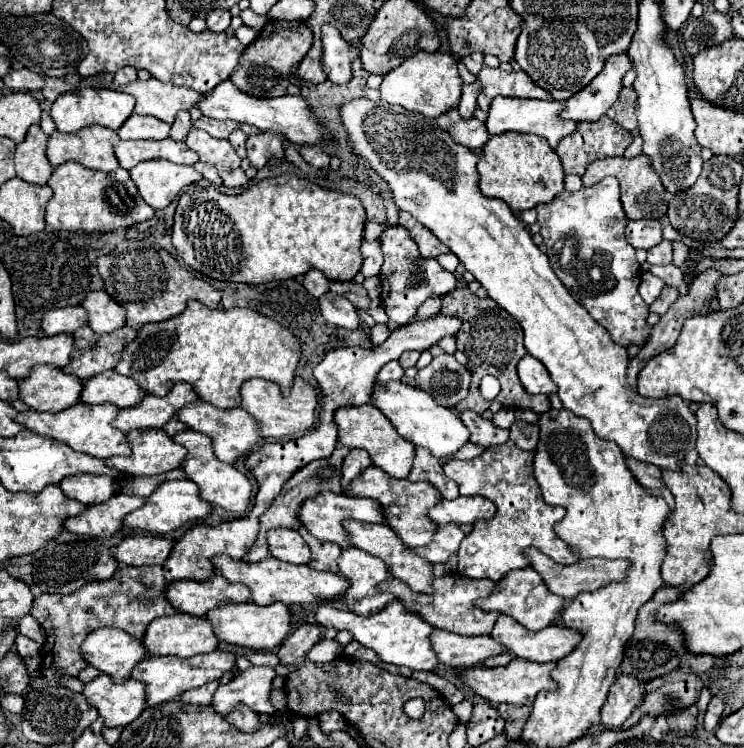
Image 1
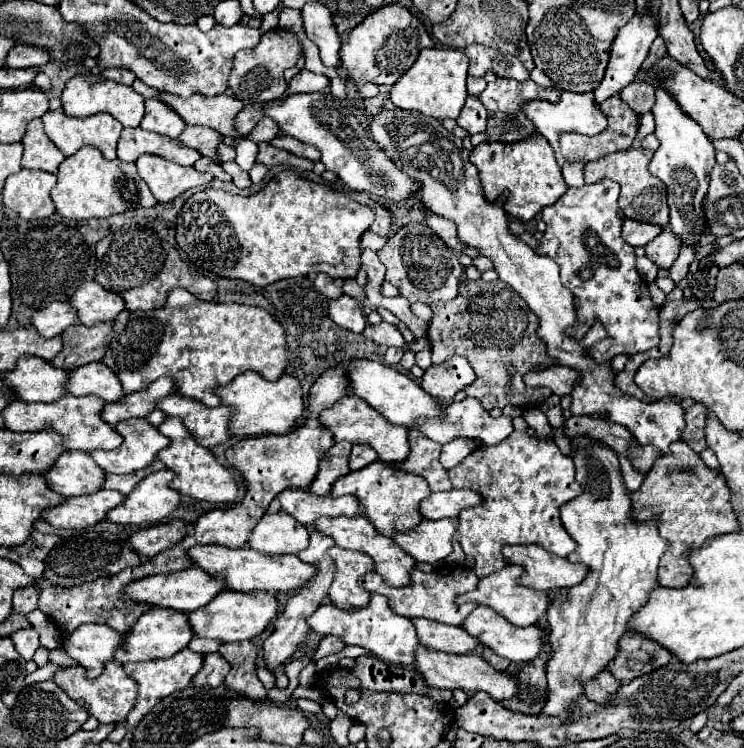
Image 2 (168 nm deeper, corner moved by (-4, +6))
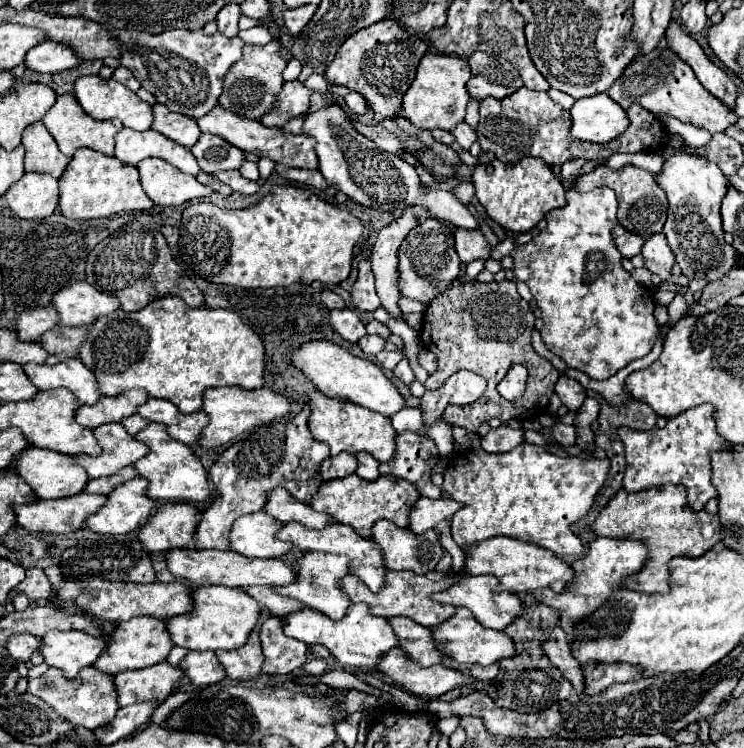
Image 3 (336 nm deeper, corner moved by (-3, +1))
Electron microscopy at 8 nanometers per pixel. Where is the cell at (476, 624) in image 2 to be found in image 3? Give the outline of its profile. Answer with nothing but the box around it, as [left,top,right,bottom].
[433,608,515,666]

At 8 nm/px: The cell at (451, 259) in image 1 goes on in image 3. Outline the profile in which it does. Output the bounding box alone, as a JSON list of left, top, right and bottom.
[490,237,516,261]

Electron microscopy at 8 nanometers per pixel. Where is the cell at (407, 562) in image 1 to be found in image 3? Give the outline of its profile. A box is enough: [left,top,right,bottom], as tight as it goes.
[279,522,387,592]

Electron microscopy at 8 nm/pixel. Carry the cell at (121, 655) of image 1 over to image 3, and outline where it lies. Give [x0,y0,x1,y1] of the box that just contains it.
[41,630,105,680]

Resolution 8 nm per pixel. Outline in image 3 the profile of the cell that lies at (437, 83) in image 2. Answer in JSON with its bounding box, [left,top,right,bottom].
[401,54,471,130]

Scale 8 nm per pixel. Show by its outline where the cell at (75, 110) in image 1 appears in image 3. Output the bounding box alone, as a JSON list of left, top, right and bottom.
[73,76,153,130]

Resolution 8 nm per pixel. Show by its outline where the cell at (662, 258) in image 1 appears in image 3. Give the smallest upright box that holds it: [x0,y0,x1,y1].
[641,234,675,280]

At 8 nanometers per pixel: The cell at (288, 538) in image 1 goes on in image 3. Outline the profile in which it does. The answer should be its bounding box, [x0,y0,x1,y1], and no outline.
[231,512,293,558]

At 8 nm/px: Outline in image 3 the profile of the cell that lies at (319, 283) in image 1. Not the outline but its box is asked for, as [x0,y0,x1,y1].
[321,288,345,310]

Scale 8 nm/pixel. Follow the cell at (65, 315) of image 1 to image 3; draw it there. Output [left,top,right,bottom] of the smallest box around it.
[15,304,59,342]

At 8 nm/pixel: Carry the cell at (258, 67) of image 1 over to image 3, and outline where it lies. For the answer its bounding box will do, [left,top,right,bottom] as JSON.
[219,40,287,120]

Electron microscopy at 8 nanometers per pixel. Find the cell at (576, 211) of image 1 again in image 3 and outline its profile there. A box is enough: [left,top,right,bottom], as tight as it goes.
[511,186,659,380]

